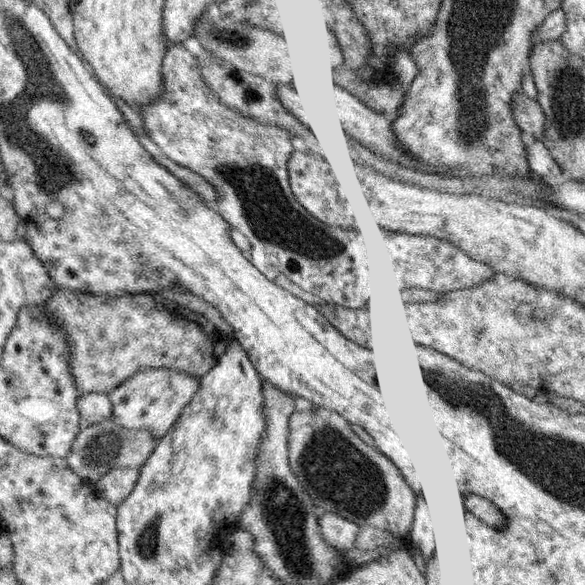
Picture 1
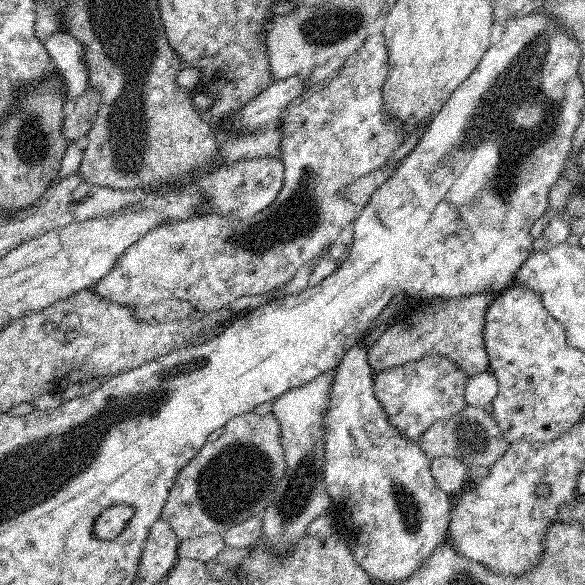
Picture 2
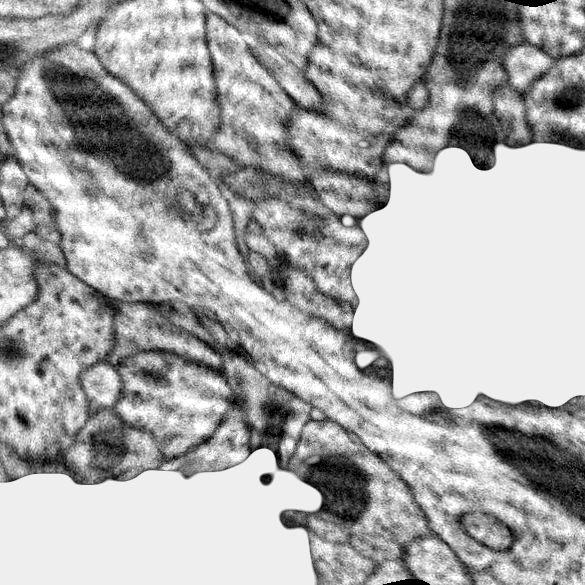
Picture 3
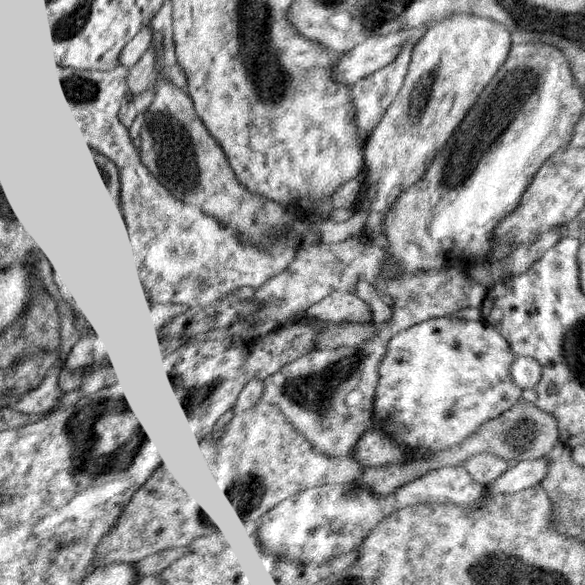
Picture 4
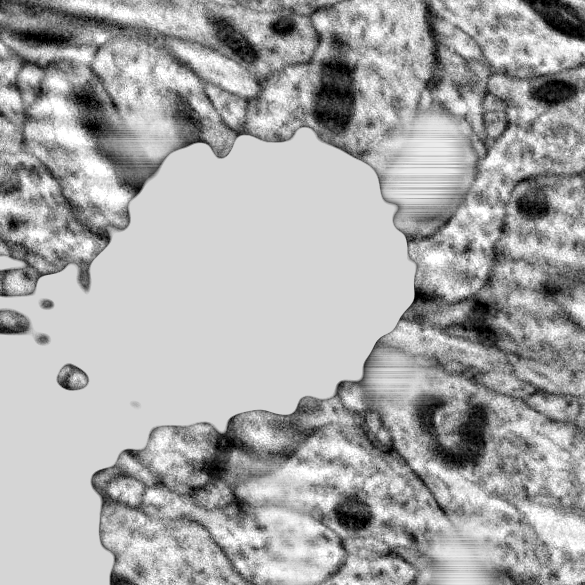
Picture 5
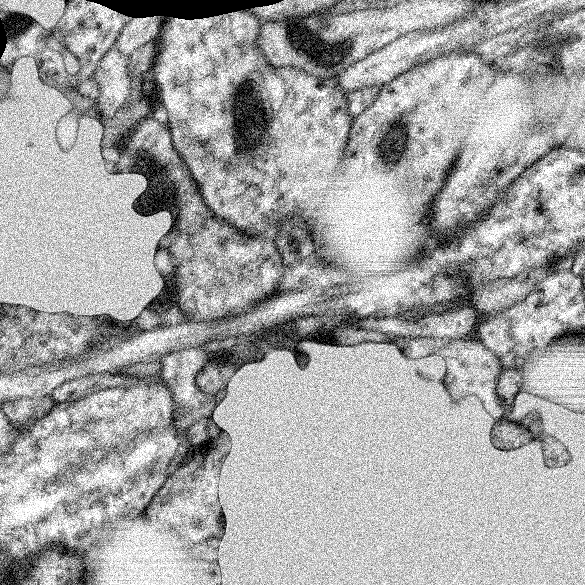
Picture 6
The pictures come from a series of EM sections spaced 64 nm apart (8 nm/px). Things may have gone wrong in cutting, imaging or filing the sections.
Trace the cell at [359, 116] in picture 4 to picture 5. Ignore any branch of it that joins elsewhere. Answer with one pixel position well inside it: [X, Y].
[233, 109]

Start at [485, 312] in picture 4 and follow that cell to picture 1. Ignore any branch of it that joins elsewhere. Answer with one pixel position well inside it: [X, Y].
[32, 402]

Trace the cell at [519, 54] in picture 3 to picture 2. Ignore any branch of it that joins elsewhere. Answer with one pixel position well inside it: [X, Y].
[68, 54]

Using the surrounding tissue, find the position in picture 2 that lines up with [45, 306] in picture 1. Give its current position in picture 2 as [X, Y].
[513, 297]

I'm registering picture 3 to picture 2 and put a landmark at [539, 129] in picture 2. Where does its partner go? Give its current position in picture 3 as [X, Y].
[49, 140]

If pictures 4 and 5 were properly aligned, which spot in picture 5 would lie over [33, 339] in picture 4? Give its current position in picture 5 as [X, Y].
[524, 320]

